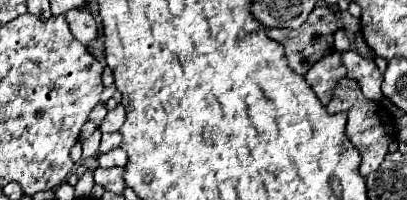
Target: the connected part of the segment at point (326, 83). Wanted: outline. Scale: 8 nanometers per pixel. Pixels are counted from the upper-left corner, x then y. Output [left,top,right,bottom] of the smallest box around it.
[305,51,347,105]

